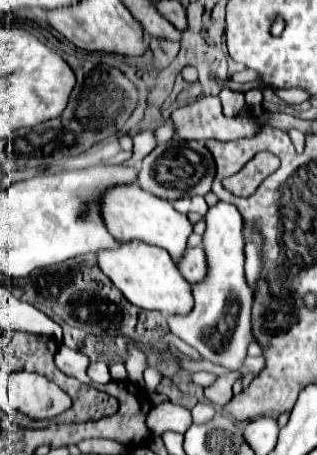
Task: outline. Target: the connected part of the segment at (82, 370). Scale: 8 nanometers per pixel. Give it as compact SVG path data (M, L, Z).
M62 345L56 353L56 367L62 373L66 373L70 377L76 377L78 381L84 384L94 385L88 377L88 373L86 373L88 365L90 365L90 359L80 349L70 349L70 347Z

